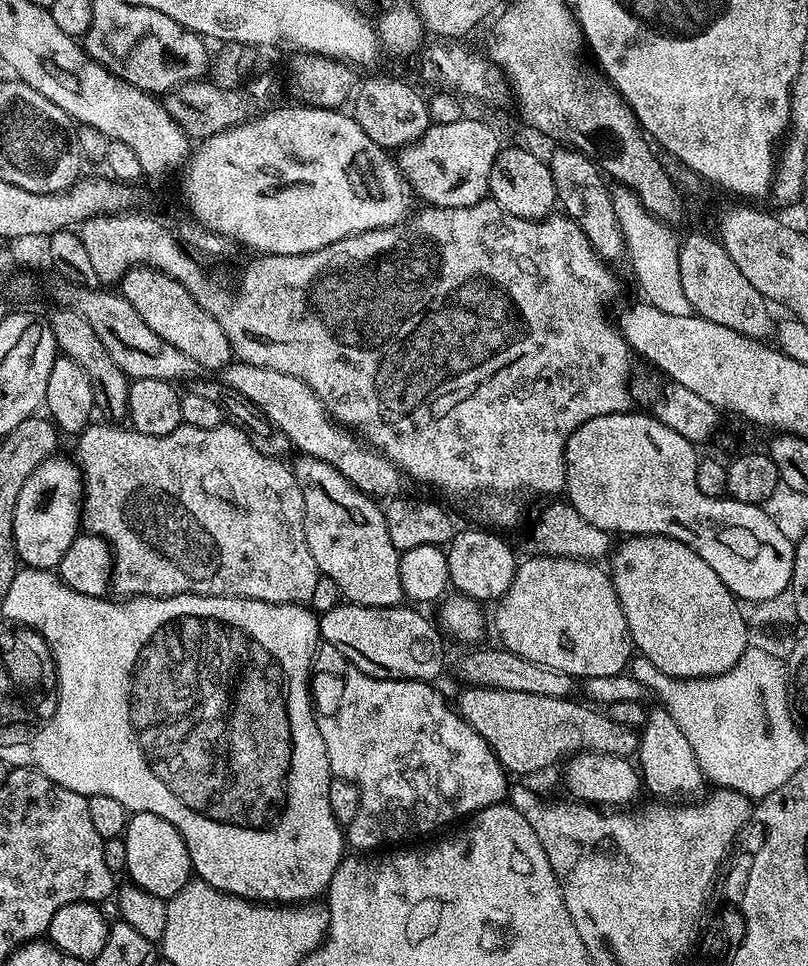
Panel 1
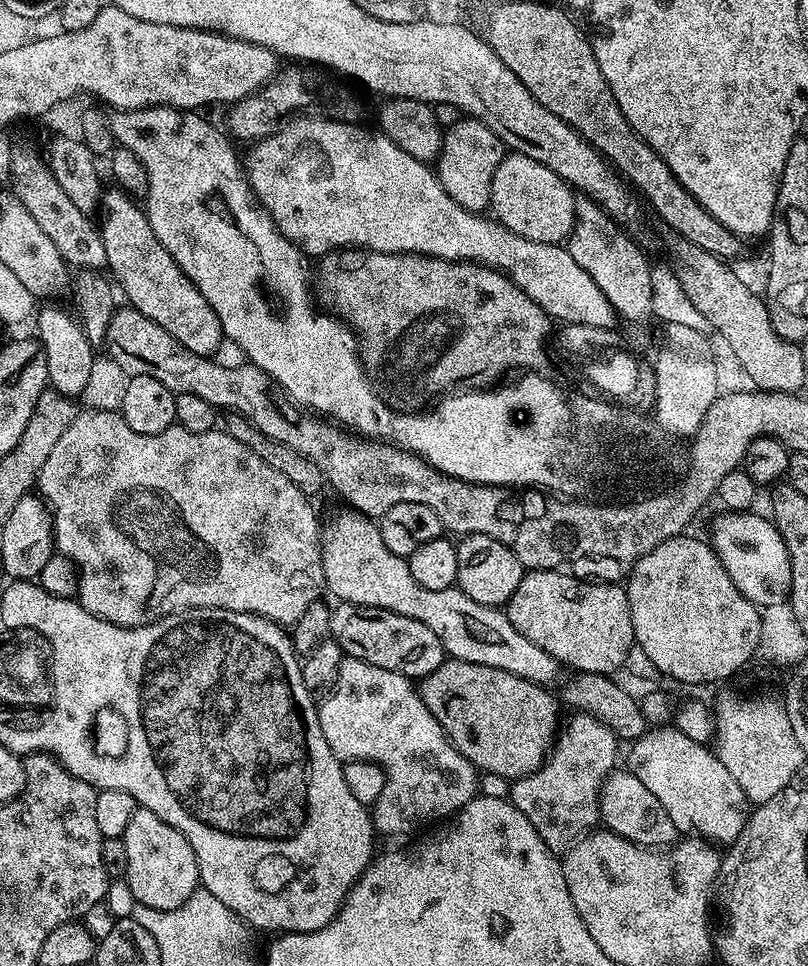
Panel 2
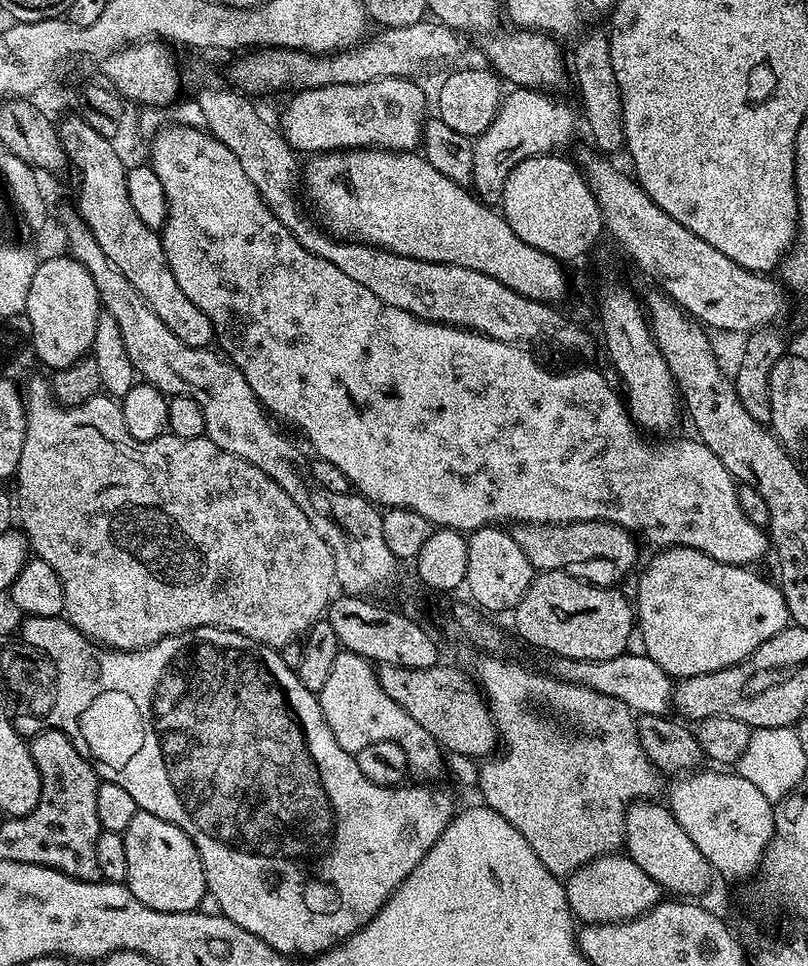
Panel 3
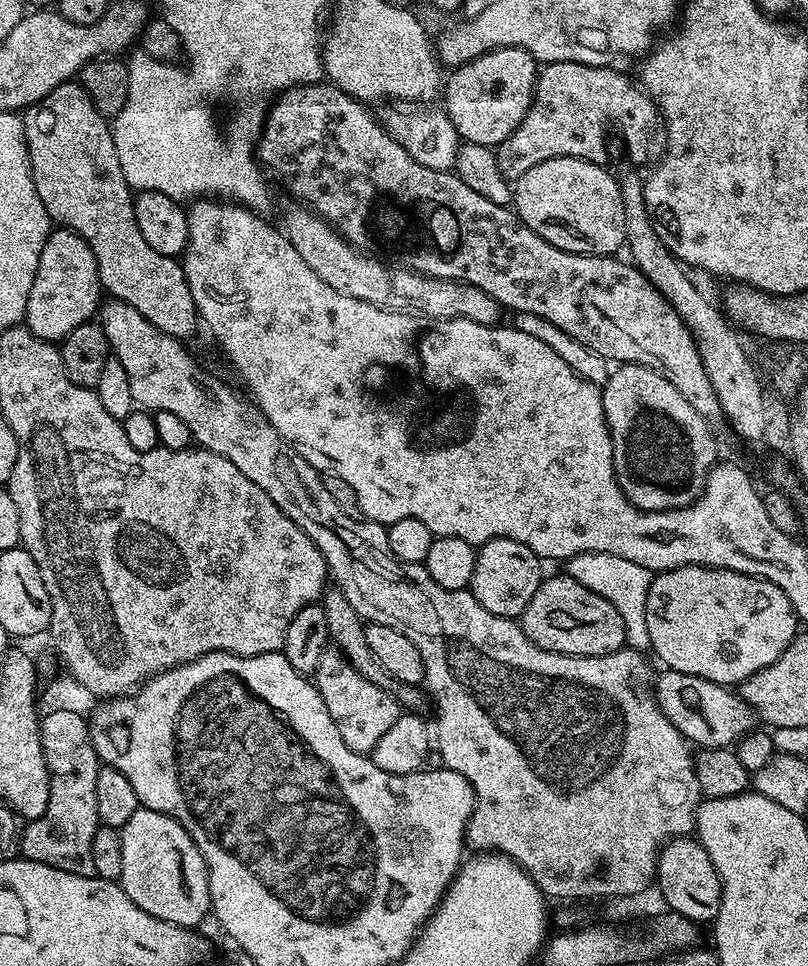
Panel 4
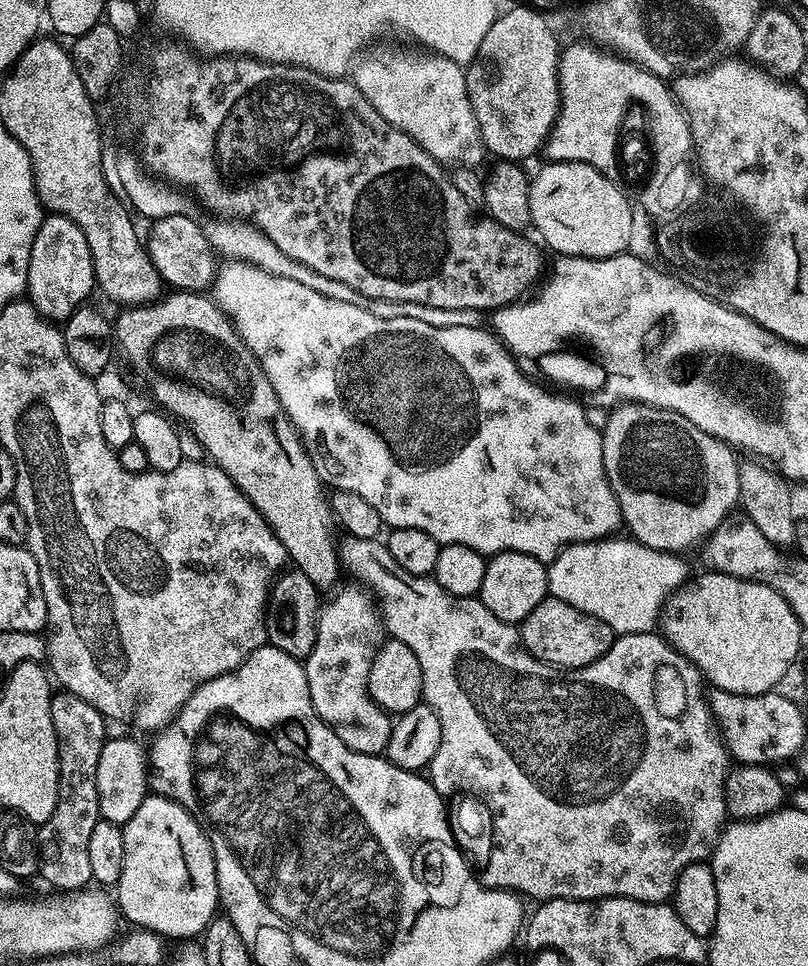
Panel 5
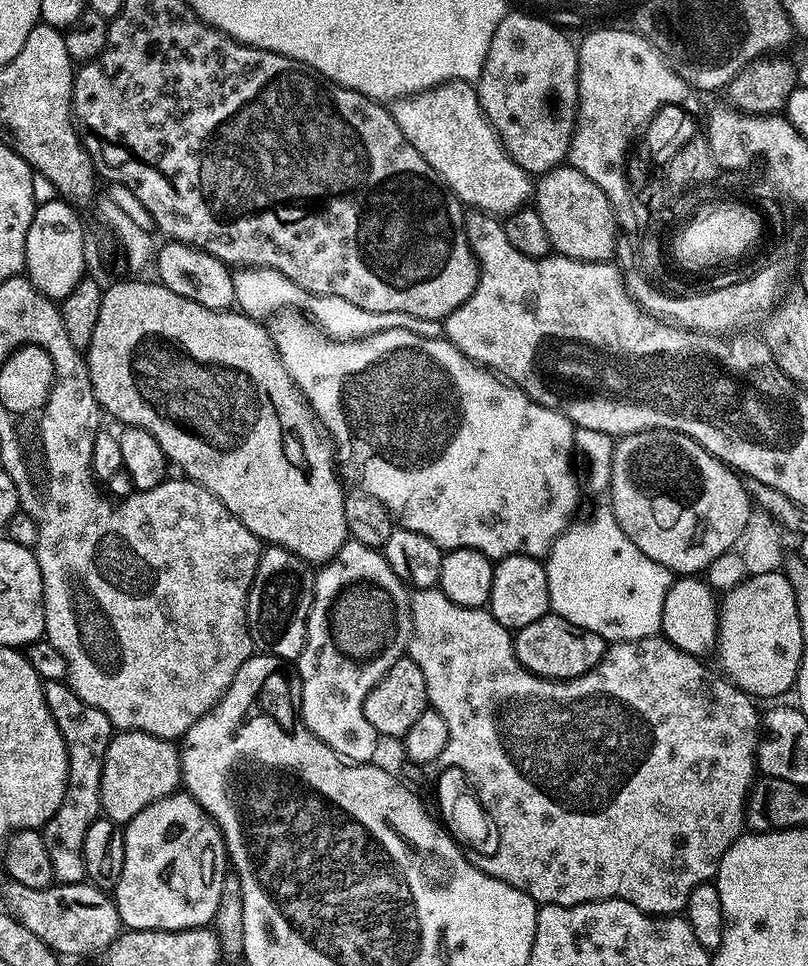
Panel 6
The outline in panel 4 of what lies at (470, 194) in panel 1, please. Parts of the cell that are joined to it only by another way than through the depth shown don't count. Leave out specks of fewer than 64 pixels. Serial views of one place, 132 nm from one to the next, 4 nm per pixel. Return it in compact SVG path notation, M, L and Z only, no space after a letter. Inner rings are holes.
M554 62L543 65L536 74L532 105L518 130L496 145L498 170L514 182L530 166L550 158L582 158L604 164L608 156L608 131L613 131L614 114L622 103L622 94L634 86L634 80L615 72L615 67L595 68L578 62Z

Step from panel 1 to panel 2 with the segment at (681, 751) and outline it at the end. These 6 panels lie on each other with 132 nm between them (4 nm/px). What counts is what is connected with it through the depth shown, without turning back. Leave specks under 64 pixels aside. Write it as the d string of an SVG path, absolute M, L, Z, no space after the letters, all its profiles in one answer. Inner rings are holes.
M656 726L631 741L629 748L632 749L628 752L627 771L632 772L634 778L638 778L638 782L642 782L642 786L646 786L646 790L650 790L654 798L658 798L658 802L662 802L666 814L674 818L684 816L685 822L696 831L693 833L697 837L716 846L730 846L748 827L749 798L742 786L738 786L734 774L730 774L728 767L716 757L715 751L708 744L694 742L675 726Z

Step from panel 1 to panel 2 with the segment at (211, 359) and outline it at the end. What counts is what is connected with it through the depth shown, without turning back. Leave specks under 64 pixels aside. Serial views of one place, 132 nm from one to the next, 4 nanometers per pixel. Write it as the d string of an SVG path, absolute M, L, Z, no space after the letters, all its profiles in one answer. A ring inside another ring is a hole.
M109 187L102 196L104 217L98 220L98 231L102 238L102 246L106 246L106 268L111 279L118 285L119 291L129 305L137 308L150 322L158 322L166 334L178 338L186 350L194 350L199 356L215 357L220 343L225 343L226 337L218 314L202 298L202 294L186 278L186 274L170 258L166 246L158 242L154 230L148 221L148 213L143 207L136 208L137 201L127 192L119 188Z

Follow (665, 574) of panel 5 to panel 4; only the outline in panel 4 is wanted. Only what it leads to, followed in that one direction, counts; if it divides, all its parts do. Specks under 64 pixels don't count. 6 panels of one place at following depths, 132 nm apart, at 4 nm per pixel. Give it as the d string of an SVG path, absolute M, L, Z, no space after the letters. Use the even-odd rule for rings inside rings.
M583 552L572 557L566 564L567 575L573 576L582 586L594 590L594 594L606 596L622 614L626 640L629 645L638 646L645 641L644 621L646 620L646 594L650 594L653 573L647 572L638 562L626 562L605 552Z

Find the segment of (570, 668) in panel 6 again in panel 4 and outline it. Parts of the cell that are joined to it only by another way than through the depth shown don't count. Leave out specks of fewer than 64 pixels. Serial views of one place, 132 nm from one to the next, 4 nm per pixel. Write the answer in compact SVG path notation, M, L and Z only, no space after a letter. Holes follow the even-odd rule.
M567 574L541 579L538 590L534 590L534 598L530 598L530 606L526 606L518 623L530 642L558 654L601 656L616 652L626 644L622 614L618 614L608 597L594 594L594 590Z

